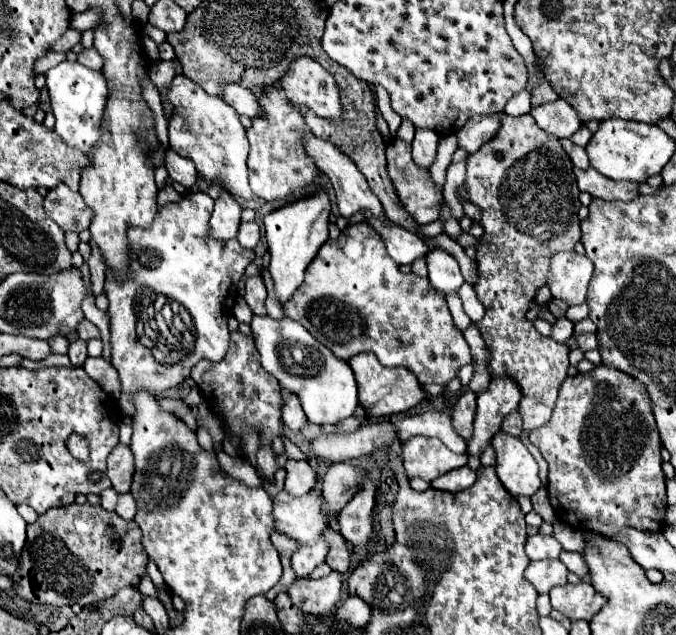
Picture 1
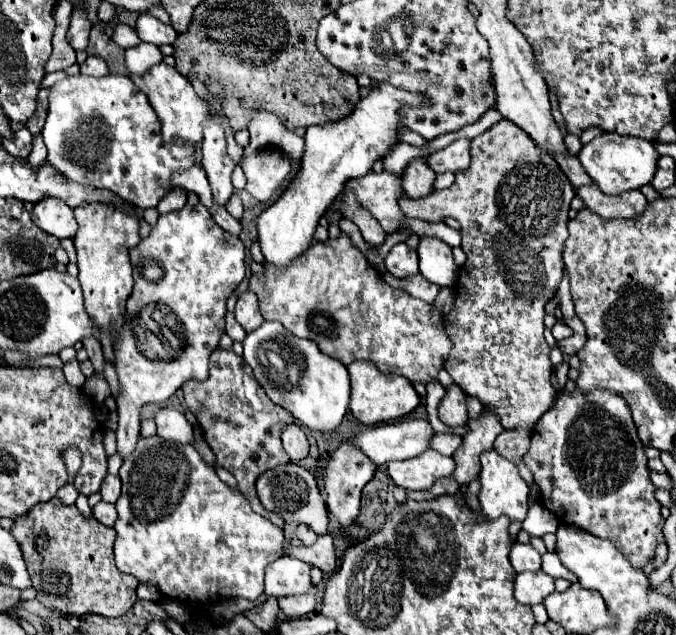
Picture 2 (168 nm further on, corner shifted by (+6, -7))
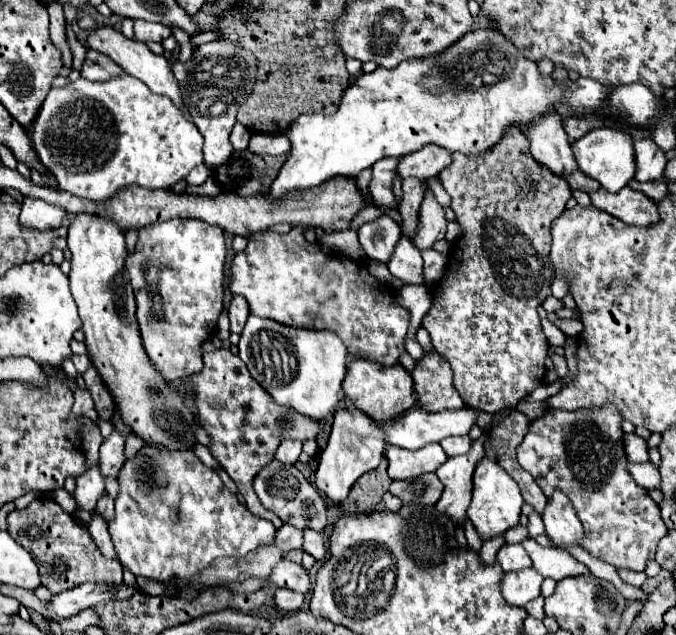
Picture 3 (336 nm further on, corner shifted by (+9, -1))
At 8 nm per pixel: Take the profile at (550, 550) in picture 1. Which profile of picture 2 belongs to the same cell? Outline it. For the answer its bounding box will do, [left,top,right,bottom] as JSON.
[509,542,541,572]

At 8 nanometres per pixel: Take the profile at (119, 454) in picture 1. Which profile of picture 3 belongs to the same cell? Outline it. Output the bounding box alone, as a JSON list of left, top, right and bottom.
[96,494,114,522]

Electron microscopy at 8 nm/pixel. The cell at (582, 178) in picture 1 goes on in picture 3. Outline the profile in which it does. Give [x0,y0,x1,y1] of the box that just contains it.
[590,186,660,226]

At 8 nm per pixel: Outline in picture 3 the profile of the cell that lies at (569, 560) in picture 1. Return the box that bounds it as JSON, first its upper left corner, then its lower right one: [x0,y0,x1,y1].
[522,538,588,582]

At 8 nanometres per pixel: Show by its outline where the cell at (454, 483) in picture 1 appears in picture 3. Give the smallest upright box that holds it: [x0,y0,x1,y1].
[390,472,444,506]

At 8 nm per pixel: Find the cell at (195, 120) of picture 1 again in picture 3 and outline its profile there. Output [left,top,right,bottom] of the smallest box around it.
[86,26,182,106]

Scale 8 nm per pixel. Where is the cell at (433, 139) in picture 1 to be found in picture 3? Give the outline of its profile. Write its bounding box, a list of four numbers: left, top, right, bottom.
[398,178,426,238]

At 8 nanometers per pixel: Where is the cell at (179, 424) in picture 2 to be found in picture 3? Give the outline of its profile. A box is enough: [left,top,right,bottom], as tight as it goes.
[194,444,220,470]

